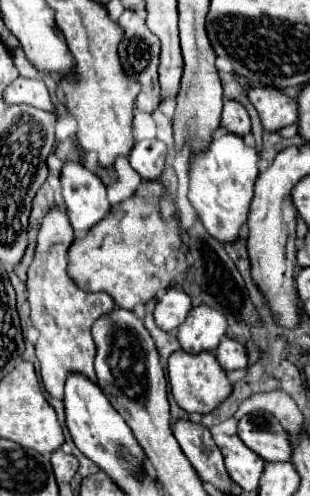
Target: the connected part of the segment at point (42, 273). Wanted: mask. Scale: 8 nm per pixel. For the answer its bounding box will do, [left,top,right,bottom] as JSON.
[27,204,115,400]

